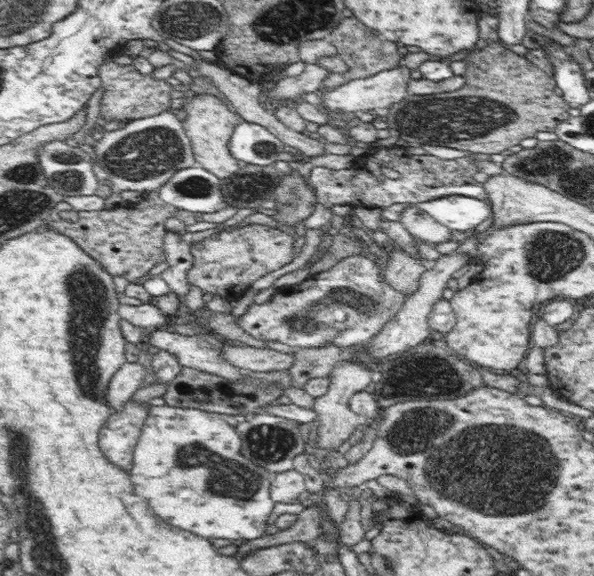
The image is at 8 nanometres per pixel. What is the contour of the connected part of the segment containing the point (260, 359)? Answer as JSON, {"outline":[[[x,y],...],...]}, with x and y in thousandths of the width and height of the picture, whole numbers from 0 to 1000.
{"outline":[[[379,597],[372,606],[375,625],[392,639],[423,646],[487,644],[497,634],[497,616],[481,616],[453,606],[423,601],[389,601]]]}

